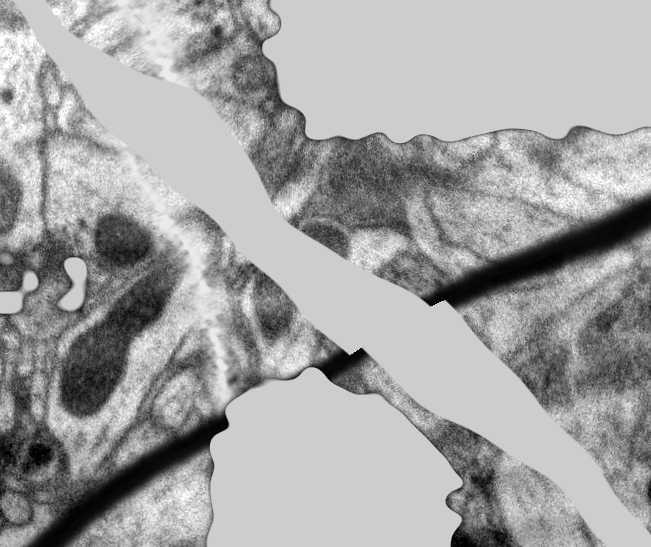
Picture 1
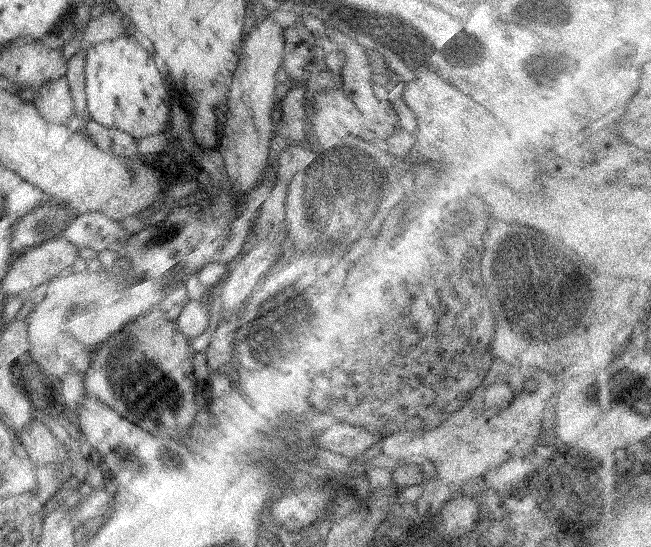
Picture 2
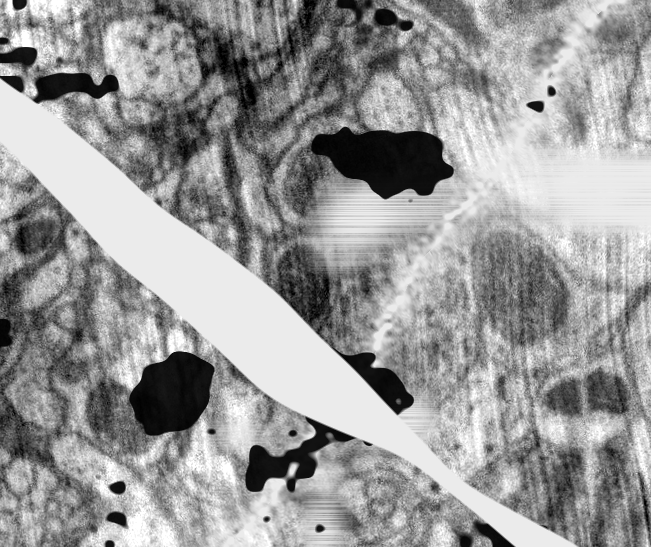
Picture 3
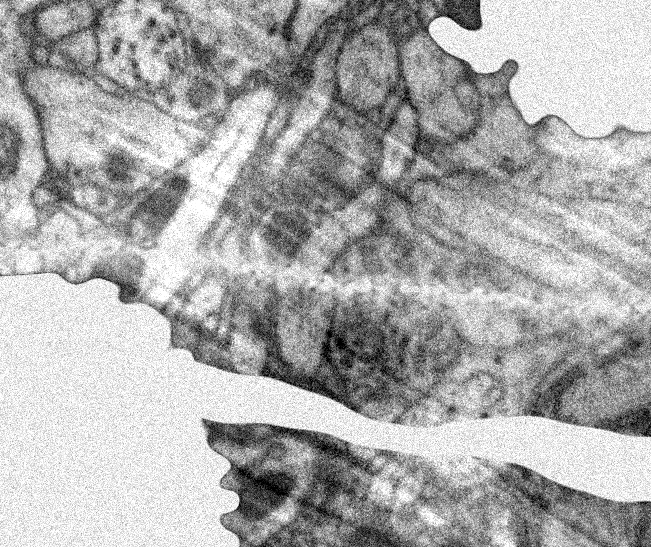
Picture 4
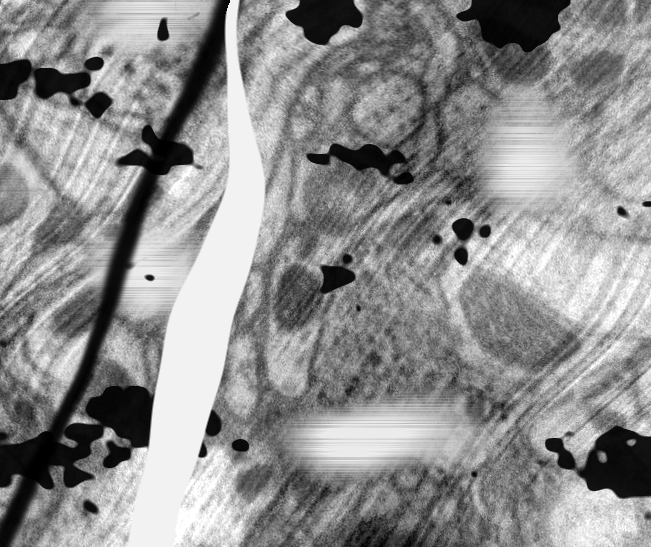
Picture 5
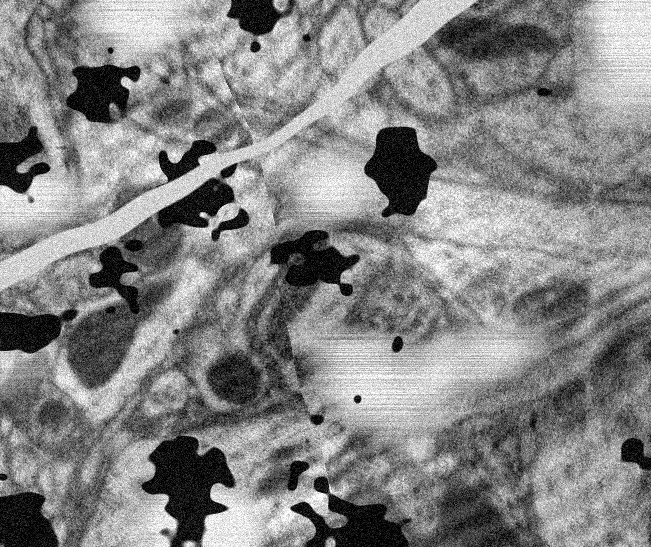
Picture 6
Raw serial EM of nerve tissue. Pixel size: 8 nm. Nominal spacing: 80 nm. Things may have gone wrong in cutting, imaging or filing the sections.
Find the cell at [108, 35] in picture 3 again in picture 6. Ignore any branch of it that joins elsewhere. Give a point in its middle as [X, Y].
[146, 58]

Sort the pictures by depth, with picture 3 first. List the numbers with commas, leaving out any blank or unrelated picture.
3, 2, 5, 4, 1, 6

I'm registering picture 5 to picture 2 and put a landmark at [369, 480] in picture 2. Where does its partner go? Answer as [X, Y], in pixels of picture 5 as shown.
[362, 490]

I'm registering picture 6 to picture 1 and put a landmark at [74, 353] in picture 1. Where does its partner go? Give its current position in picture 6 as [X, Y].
[88, 326]

